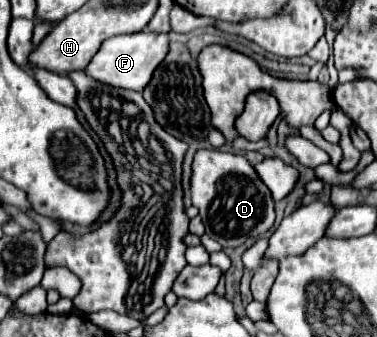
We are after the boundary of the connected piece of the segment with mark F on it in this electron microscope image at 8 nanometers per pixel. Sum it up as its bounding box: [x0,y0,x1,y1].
[85,31,169,91]

